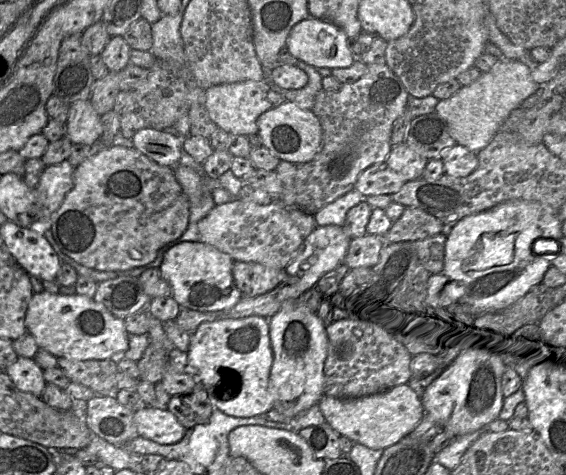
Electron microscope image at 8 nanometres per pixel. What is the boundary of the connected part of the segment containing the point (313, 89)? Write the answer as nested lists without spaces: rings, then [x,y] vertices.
[[[298,60],[297,66],[308,76],[308,81],[305,86],[297,90],[288,90],[272,85],[271,90],[283,94],[287,101],[294,103],[301,109],[313,110],[316,96],[322,89],[323,77],[319,74],[315,67],[301,60]]]

